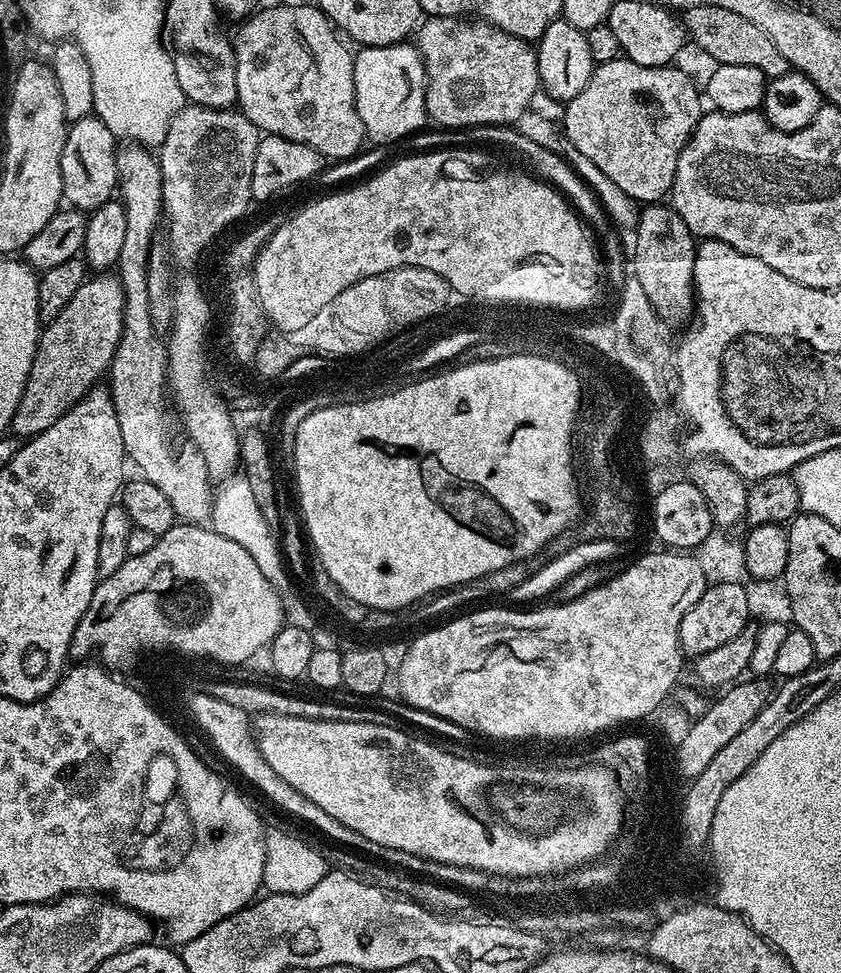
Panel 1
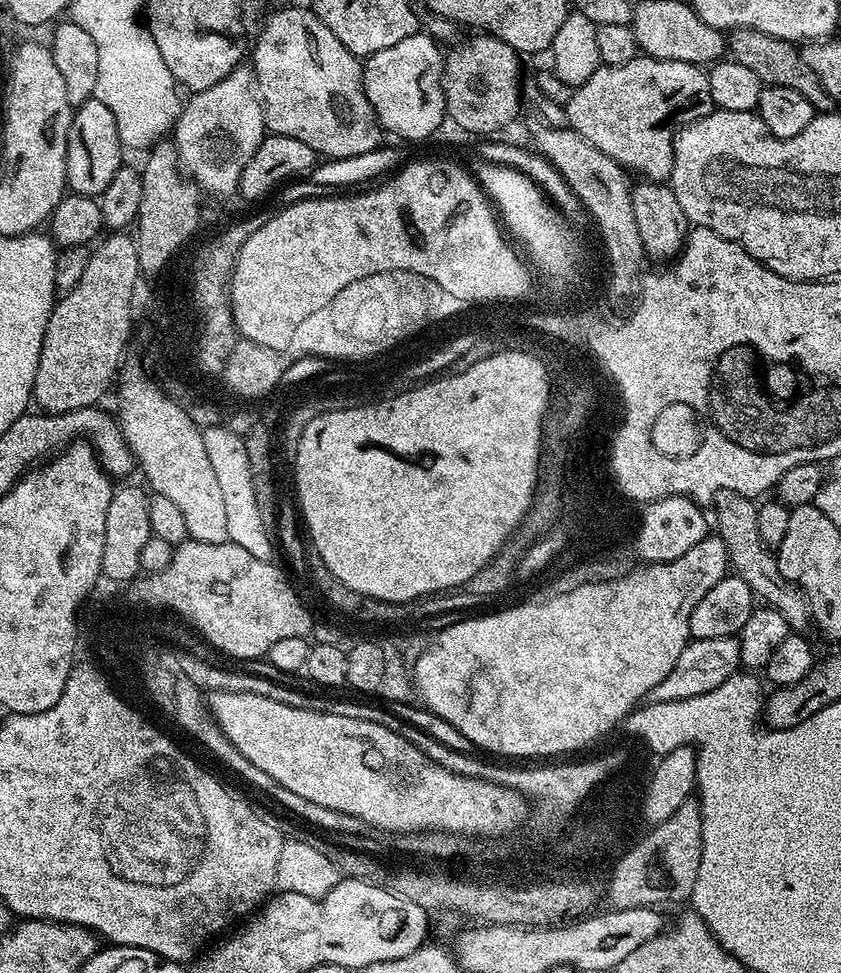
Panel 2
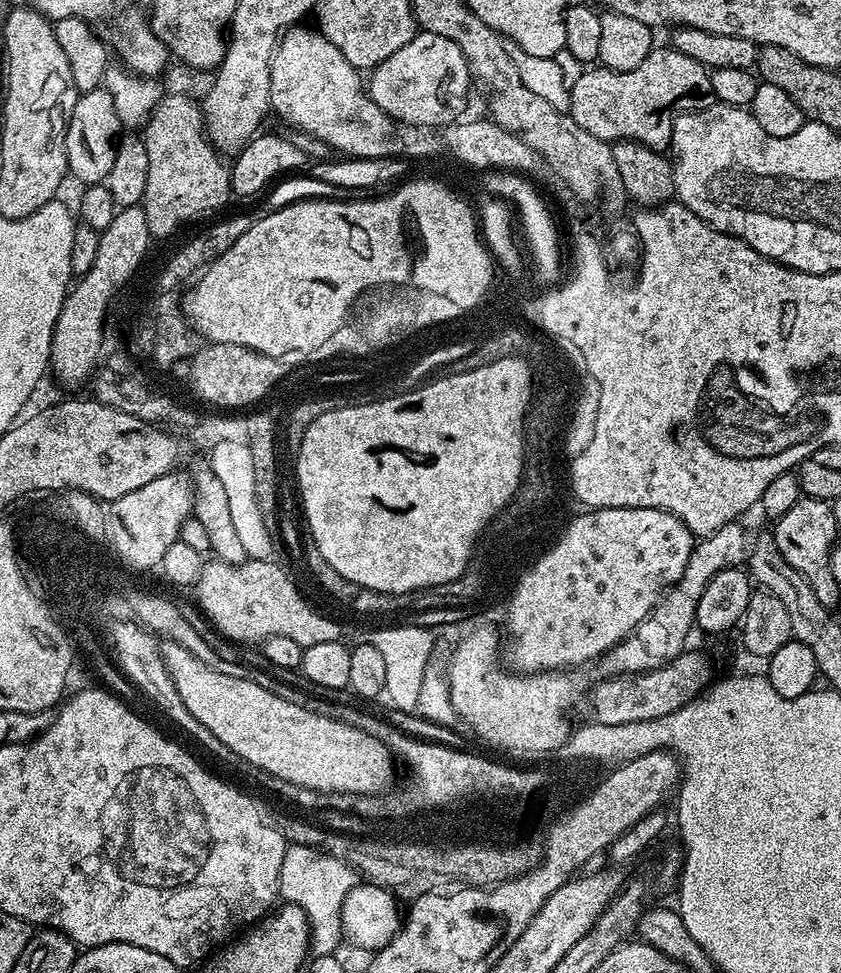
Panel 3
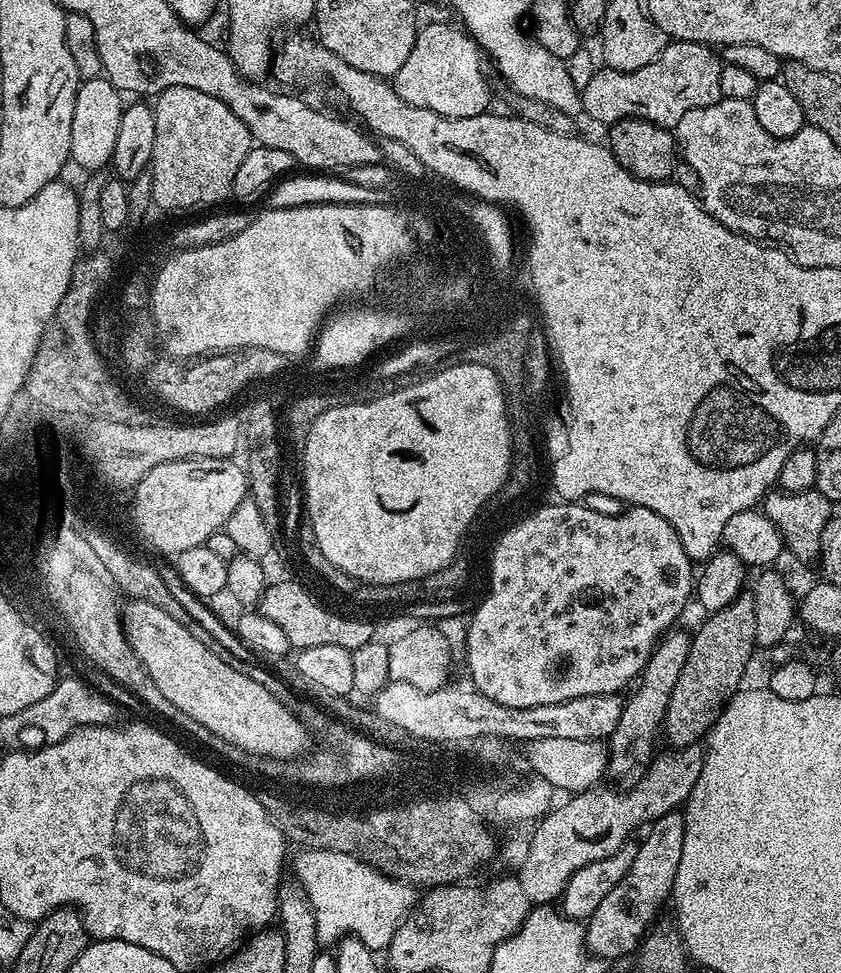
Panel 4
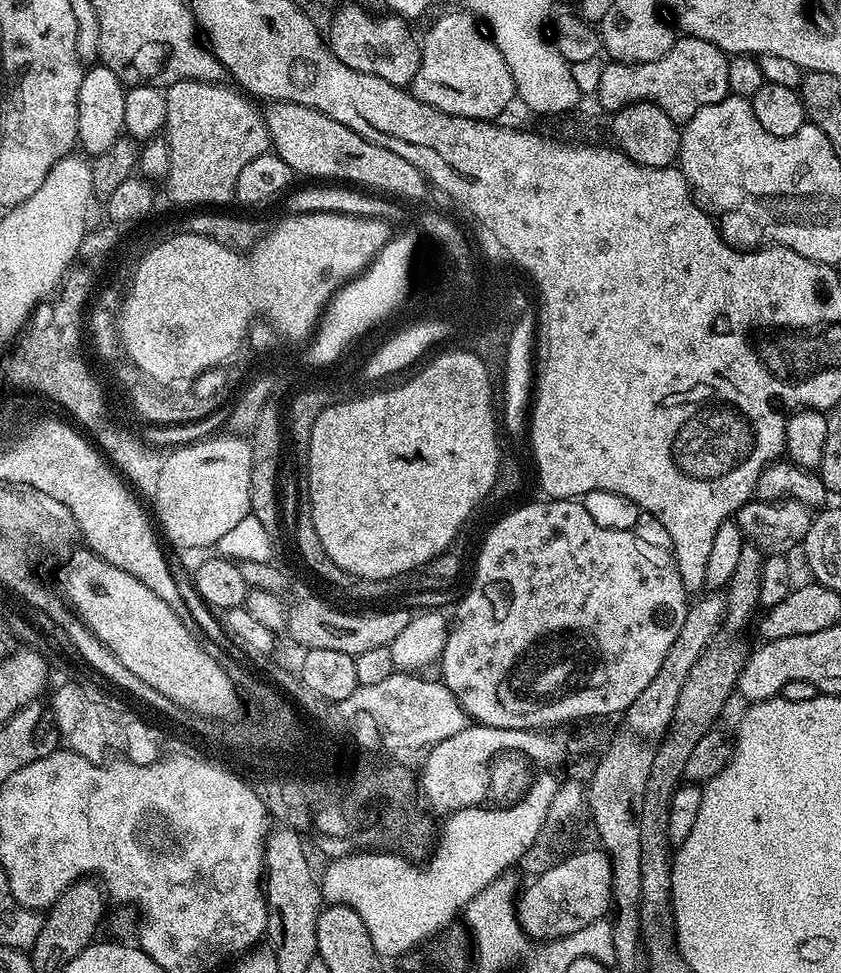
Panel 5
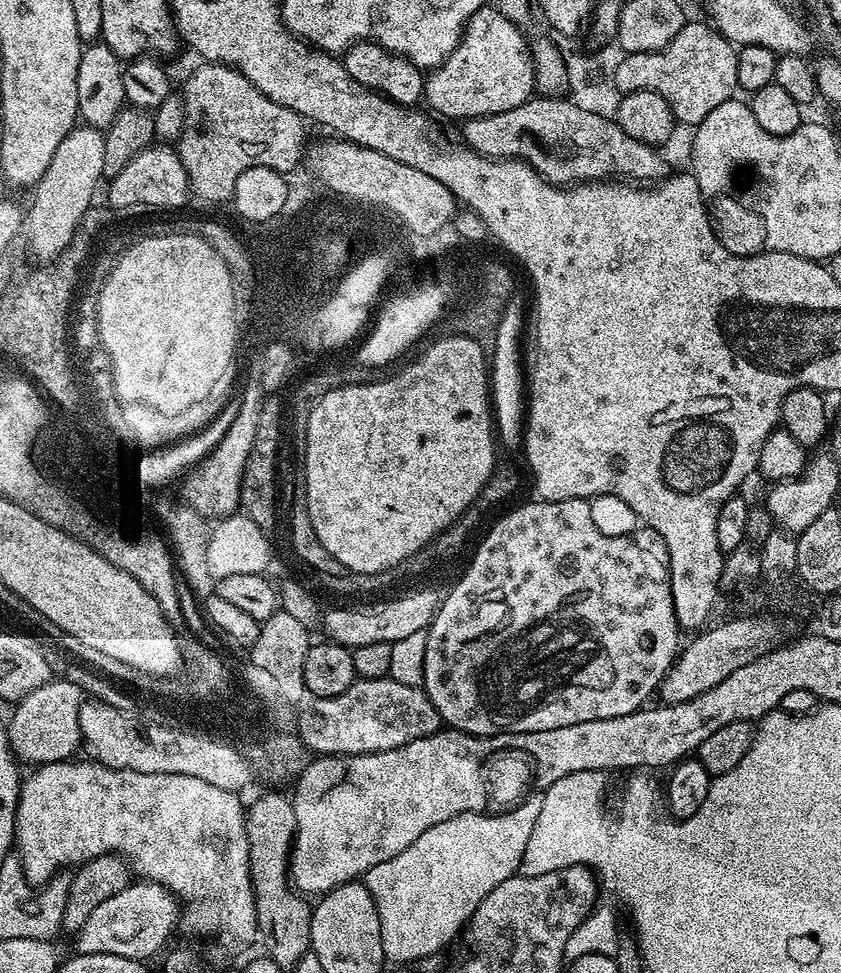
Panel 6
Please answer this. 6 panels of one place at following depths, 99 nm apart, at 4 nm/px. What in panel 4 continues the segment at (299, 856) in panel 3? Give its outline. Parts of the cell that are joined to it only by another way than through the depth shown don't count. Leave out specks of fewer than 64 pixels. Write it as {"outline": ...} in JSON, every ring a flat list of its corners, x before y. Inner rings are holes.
{"outline":[[304,850,296,860,296,876,300,887,306,890,306,898,314,910,316,930,326,934,332,942,351,934,357,936,371,952,380,954,387,949,388,944,394,938,398,926,413,911,418,896,413,885,404,884,401,880,391,880,386,874,374,870,366,862,354,858,350,854,338,854,334,850]]}

